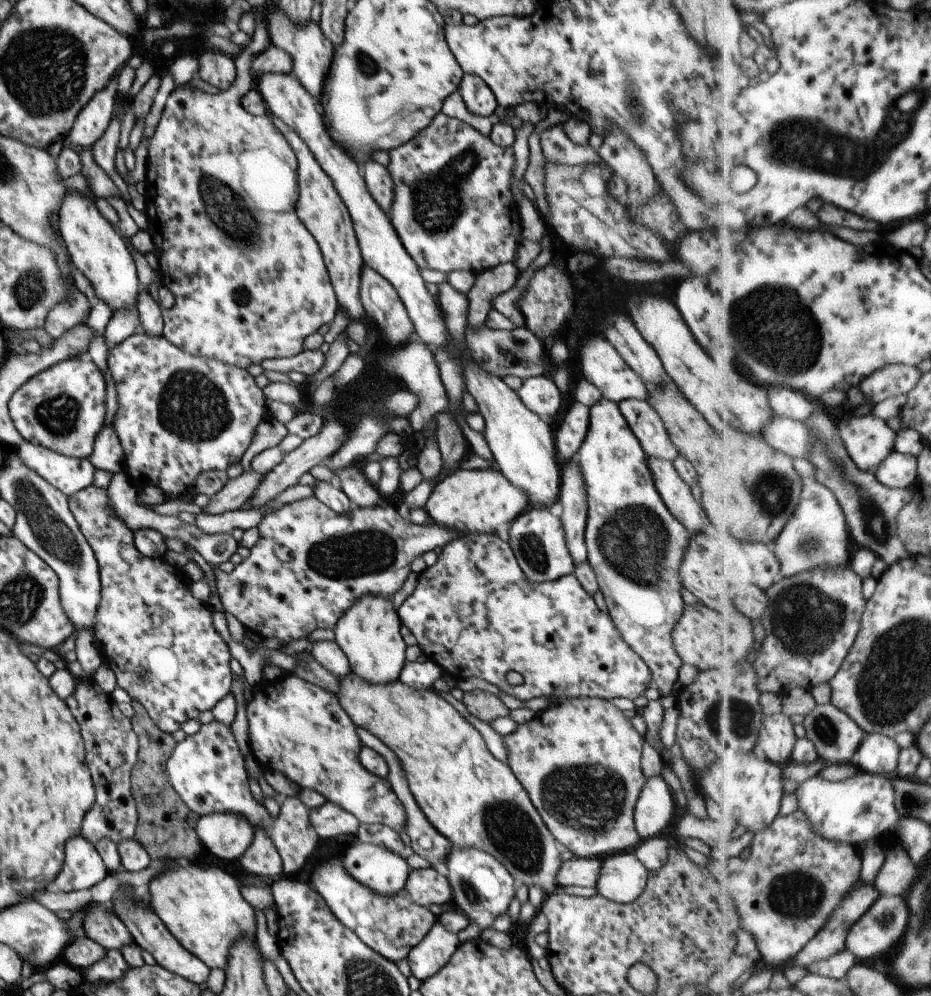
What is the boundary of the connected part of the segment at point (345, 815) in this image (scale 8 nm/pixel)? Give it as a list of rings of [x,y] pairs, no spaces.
[[[332,801],[309,810],[310,822],[319,838],[336,838],[342,834],[355,834],[361,822],[351,812]]]

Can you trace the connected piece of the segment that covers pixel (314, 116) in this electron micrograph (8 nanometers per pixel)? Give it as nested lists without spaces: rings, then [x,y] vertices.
[[[262,73],[254,78],[255,88],[262,95],[269,114],[283,120],[310,147],[318,164],[332,179],[338,194],[350,213],[353,229],[358,239],[365,265],[381,274],[397,290],[415,328],[416,339],[429,346],[431,351],[447,345],[443,312],[436,297],[428,293],[416,261],[406,252],[388,215],[376,204],[368,192],[364,178],[360,176],[357,162],[328,134],[318,108],[317,100],[304,88],[298,77],[290,73]]]

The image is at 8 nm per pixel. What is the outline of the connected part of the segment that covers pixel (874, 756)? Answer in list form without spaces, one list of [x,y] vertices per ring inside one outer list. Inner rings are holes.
[[[867,733],[852,762],[863,772],[892,776],[898,774],[902,748],[884,733]]]

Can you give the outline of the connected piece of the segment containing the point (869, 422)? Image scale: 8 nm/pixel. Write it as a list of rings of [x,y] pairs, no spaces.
[[[850,411],[850,414],[844,414],[844,420],[839,420],[838,425],[851,457],[866,472],[876,472],[897,450],[899,433],[891,427],[888,420],[876,416],[874,412],[855,416]]]

